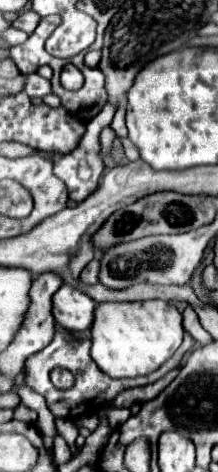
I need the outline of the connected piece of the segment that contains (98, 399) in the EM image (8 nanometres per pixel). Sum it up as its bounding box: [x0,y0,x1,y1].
[24,325,194,419]

